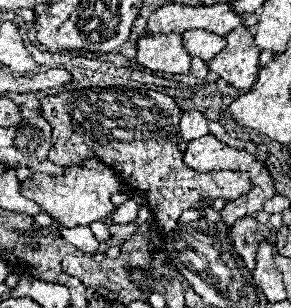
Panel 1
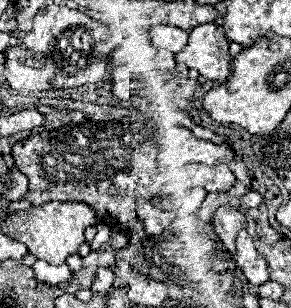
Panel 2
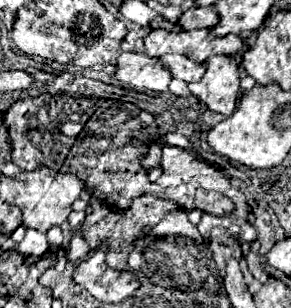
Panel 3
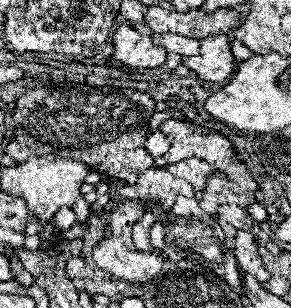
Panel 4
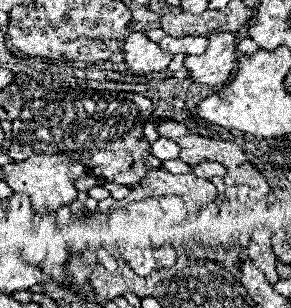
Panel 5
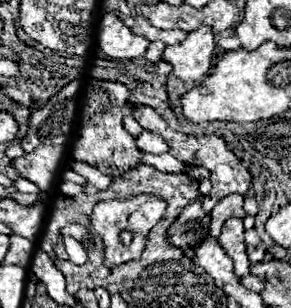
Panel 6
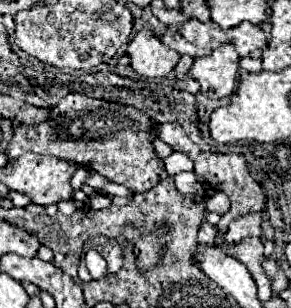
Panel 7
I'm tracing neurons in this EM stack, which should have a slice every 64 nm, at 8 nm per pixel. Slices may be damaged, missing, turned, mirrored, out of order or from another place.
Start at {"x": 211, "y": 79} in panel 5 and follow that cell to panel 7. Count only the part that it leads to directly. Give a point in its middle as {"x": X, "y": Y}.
{"x": 218, "y": 74}

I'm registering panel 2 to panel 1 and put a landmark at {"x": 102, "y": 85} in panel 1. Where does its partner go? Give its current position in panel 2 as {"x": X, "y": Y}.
{"x": 83, "y": 123}

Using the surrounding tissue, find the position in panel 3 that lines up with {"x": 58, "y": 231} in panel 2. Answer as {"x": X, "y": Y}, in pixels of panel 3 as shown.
{"x": 54, "y": 201}

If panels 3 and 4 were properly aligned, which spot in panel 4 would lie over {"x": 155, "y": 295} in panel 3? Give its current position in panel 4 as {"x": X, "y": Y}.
{"x": 179, "y": 275}

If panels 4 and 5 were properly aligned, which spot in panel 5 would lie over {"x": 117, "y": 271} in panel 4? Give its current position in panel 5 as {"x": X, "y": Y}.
{"x": 138, "y": 269}

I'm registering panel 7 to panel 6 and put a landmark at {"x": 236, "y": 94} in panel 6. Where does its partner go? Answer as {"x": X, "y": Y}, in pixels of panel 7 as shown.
{"x": 262, "y": 114}

